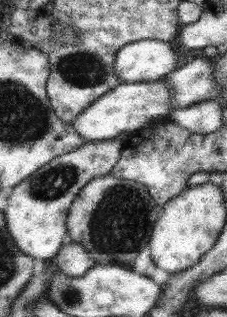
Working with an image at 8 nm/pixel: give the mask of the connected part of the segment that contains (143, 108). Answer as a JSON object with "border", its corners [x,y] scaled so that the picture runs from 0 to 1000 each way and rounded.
{"border":[[[731,249],[674,259],[537,259],[485,290],[436,306],[410,328],[352,356],[313,385],[317,404],[379,448],[489,442],[529,423],[617,407],[678,369],[740,366],[749,353],[749,278]]]}

